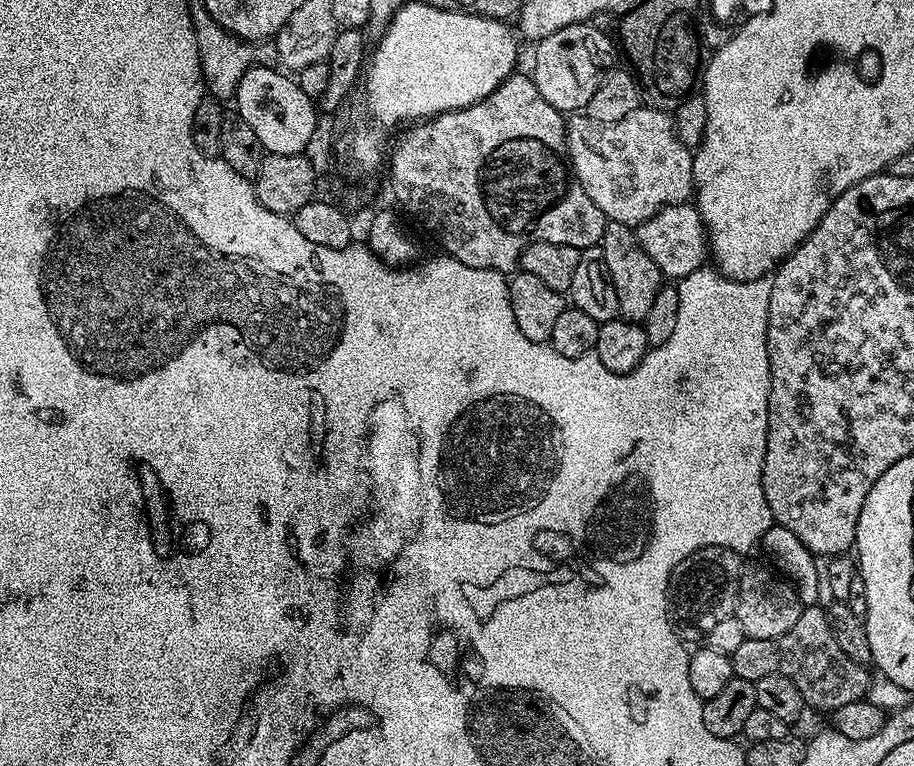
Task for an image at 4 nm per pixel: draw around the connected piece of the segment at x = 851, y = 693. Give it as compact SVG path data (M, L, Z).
M820 606L805 607L800 613L798 622L794 622L794 626L790 626L790 630L786 630L786 634L782 634L777 640L745 638L742 646L738 646L738 650L734 650L731 657L732 674L735 679L755 682L758 678L766 678L766 674L777 672L790 678L790 682L794 682L794 686L798 686L805 705L809 709L817 708L818 711L825 712L825 714L831 714L837 708L846 706L855 700L863 700L869 695L867 672L869 669L863 664L855 664L846 654L842 654L841 647L837 645L834 635L831 633L828 613L823 607L820 609Z

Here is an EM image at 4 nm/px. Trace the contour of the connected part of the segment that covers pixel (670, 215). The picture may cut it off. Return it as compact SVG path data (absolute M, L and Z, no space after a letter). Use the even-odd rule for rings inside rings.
M691 203L671 204L662 210L658 210L646 222L642 222L635 229L638 242L646 254L658 266L661 277L679 282L686 278L686 274L694 274L694 270L705 267L710 256L708 237L704 231L704 223L700 218L700 212Z

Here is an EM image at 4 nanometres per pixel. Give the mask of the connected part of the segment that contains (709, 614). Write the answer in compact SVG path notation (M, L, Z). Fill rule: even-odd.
M706 546L678 562L672 571L670 581L670 600L674 612L688 624L701 628L701 633L708 631L722 618L733 615L736 598L736 584L740 581L741 557L734 550L722 546Z

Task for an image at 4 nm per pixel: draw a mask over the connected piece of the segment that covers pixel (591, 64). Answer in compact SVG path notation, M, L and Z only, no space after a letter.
M585 22L562 26L562 30L542 38L535 45L536 57L533 58L532 69L530 69L532 81L538 86L538 94L542 94L542 98L546 98L546 102L550 102L550 106L554 106L561 114L576 114L587 109L590 97L594 95L594 90L598 90L598 82L602 82L602 78L613 67L613 41L611 44L607 34L602 29L595 28L594 25L595 23Z

